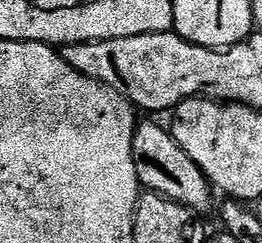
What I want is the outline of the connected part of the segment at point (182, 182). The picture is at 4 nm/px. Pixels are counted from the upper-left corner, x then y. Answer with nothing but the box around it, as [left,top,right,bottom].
[133,121,211,212]

